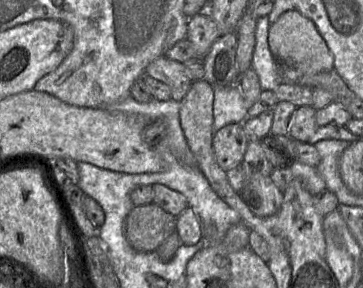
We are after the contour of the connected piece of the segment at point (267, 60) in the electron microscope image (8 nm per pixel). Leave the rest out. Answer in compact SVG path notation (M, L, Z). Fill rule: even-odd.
M268 16L259 17L256 22L255 47L251 67L259 78L262 90L276 90L282 83L277 61L272 56L268 45L270 23Z

